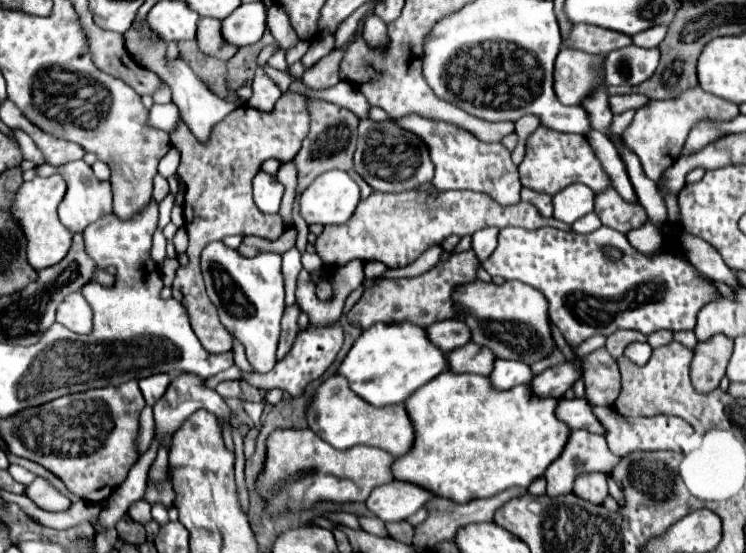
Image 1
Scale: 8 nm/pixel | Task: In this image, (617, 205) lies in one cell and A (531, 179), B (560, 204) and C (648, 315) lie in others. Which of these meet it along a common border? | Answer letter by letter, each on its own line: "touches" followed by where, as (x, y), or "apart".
A: touches (603, 190)
B: touches (593, 202)
C: touches (614, 229)

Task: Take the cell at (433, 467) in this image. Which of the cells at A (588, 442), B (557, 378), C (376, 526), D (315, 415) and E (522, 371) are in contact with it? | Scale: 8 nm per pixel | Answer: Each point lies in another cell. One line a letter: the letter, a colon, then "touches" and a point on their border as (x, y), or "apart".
A: touches (559, 454)
B: touches (539, 395)
C: apart
D: touches (413, 431)
E: touches (504, 389)

